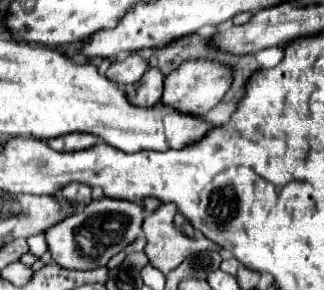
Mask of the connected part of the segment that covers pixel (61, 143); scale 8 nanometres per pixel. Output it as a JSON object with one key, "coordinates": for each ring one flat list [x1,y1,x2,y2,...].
{"coordinates":[[67,134,61,138,53,138,47,144,59,152,69,152,69,150,87,150,91,146,95,146,99,142,99,138,91,136,91,134]]}

